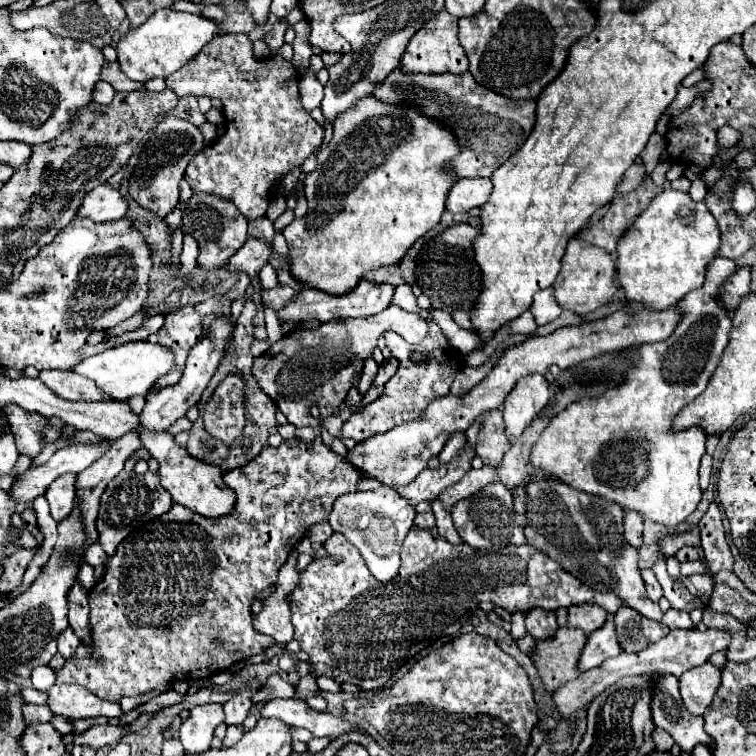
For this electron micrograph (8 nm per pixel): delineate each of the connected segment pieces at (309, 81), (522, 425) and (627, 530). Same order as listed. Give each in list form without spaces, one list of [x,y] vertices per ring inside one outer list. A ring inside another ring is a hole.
[[[301,75],[299,80],[299,92],[302,105],[305,110],[310,112],[315,108],[320,108],[324,97],[324,86],[312,75]],[[315,100],[315,101],[314,101]]]
[[[530,374],[518,380],[504,402],[504,424],[506,438],[518,440],[530,422],[544,410],[550,400],[550,386],[544,376]]]
[[[626,512],[624,518],[624,536],[630,546],[642,546],[642,516],[638,512]]]

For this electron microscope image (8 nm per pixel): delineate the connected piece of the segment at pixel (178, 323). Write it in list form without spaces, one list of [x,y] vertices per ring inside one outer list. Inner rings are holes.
[[[224,296],[206,300],[202,304],[184,306],[184,308],[178,308],[176,312],[168,312],[164,326],[158,332],[148,336],[150,342],[160,342],[176,354],[176,366],[166,376],[162,376],[154,384],[154,388],[170,386],[180,380],[190,348],[202,338],[202,320],[208,314],[228,314],[224,308]]]

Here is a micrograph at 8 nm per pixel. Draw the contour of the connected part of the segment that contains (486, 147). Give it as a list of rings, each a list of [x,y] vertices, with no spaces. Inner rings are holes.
[[[400,68],[376,86],[376,98],[394,104],[394,96],[404,96],[420,108],[422,114],[444,120],[458,136],[462,152],[452,160],[458,178],[490,176],[502,166],[530,136],[536,122],[534,100],[508,100],[480,84],[470,72],[464,74],[402,74]]]

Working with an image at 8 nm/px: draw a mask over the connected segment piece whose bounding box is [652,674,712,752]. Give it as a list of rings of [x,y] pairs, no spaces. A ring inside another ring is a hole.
[[[662,674],[656,678],[652,686],[652,720],[686,752],[690,752],[696,744],[712,744],[702,728],[704,720],[700,716],[692,716],[684,708],[676,676]]]

